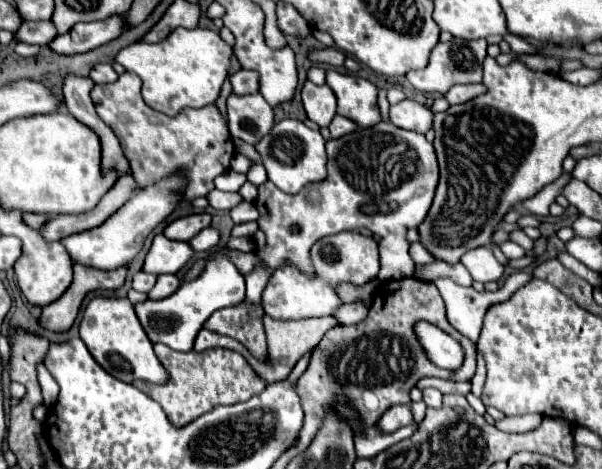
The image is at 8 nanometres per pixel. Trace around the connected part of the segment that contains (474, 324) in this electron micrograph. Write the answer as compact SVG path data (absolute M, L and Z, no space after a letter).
M515 272L515 274L511 274L511 276L505 280L503 288L499 288L497 292L487 292L487 290L485 290L485 292L477 292L477 290L473 290L473 288L463 288L463 286L459 286L459 284L455 284L451 278L437 278L433 284L439 288L441 298L445 300L449 324L451 324L457 332L461 332L463 336L467 336L473 344L477 344L479 334L481 334L481 326L483 326L483 316L485 316L485 312L487 312L493 304L499 304L499 302L509 300L513 292L517 292L519 288L523 288L523 286L527 284L527 280L531 282L533 276L527 274L527 272Z

